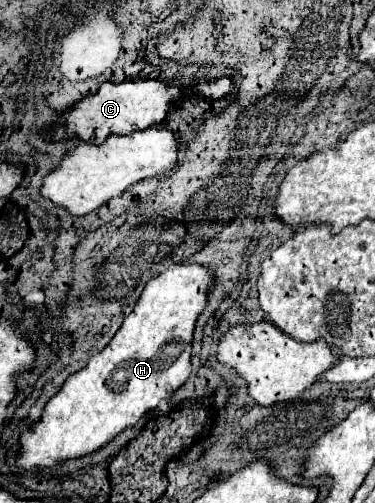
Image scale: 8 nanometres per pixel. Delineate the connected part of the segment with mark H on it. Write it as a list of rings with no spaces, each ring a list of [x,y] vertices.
[[[171,265],[167,271],[163,271],[159,277],[153,277],[133,313],[129,313],[115,333],[115,337],[109,341],[109,345],[93,355],[89,363],[73,373],[63,387],[47,401],[41,417],[27,429],[21,431],[21,441],[17,449],[17,467],[21,471],[29,471],[33,467],[55,467],[61,461],[79,459],[85,455],[91,455],[111,443],[119,433],[125,429],[137,425],[141,417],[153,409],[159,407],[163,399],[169,399],[175,389],[179,389],[187,377],[191,375],[191,341],[193,341],[193,329],[199,313],[207,305],[205,293],[213,285],[213,271],[203,265]]]

